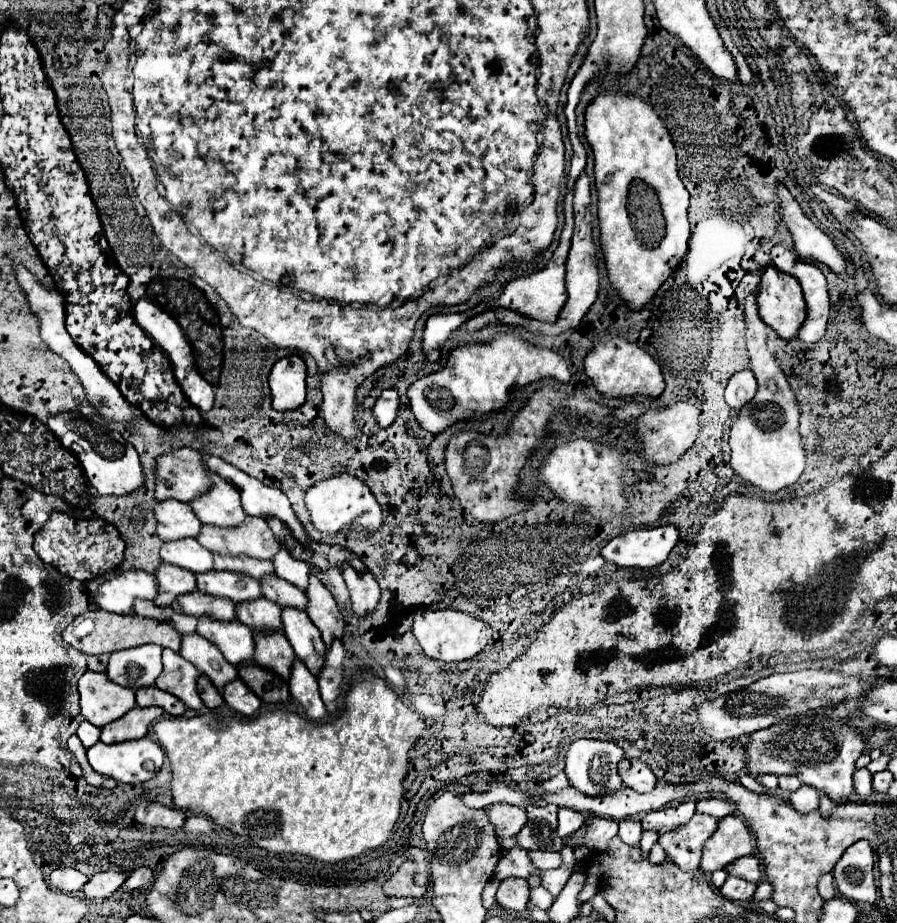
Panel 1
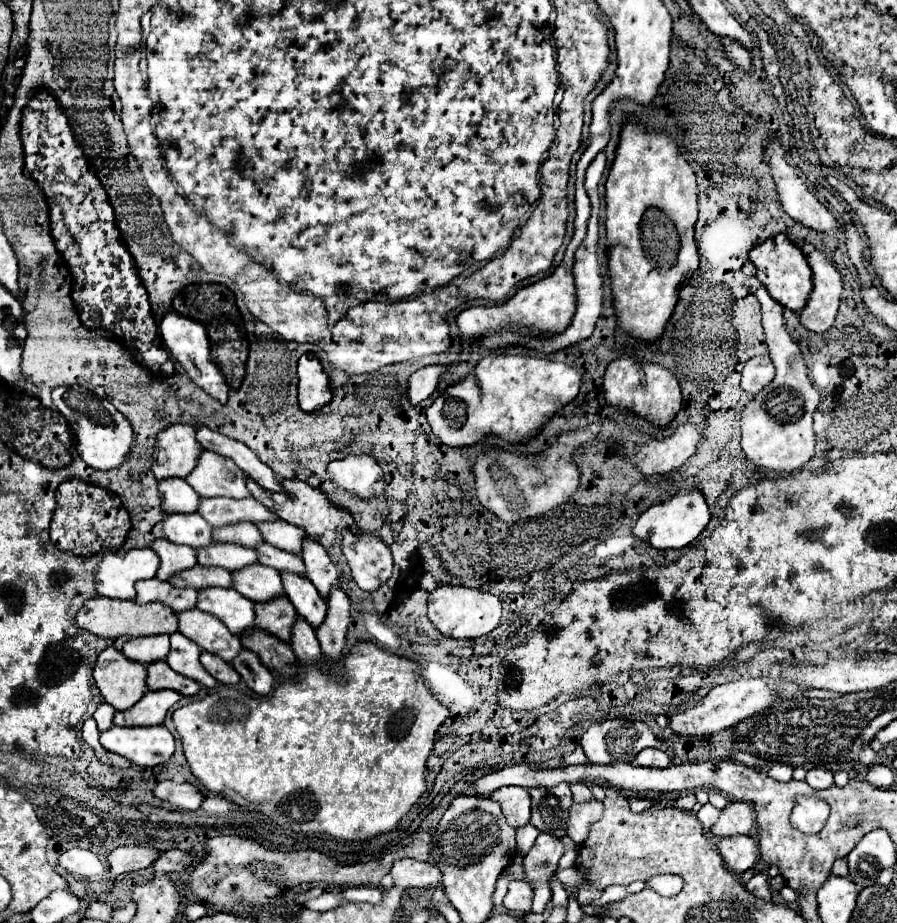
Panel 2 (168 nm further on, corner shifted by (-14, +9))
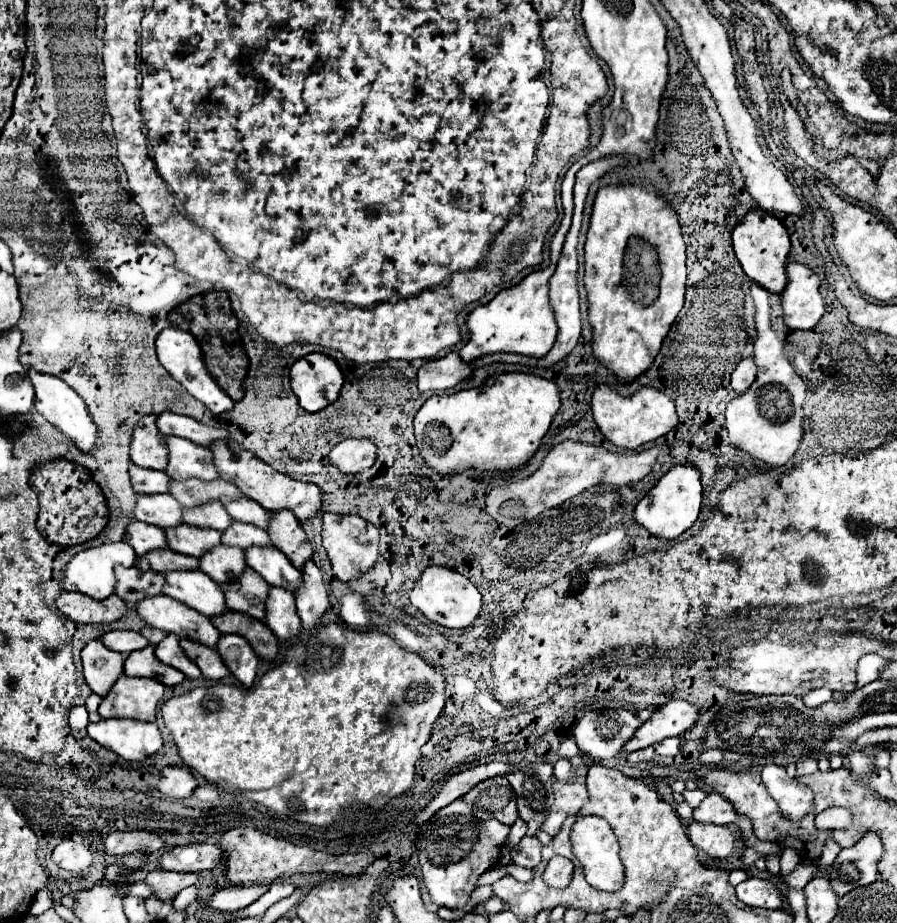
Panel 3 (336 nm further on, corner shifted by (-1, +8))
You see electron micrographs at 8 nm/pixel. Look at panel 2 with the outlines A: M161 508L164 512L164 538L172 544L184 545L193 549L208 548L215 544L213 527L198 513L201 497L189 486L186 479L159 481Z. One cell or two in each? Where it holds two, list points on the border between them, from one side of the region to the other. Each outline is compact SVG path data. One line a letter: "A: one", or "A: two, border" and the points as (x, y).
A: two, border (197, 512), (195, 511), (190, 514), (165, 514)

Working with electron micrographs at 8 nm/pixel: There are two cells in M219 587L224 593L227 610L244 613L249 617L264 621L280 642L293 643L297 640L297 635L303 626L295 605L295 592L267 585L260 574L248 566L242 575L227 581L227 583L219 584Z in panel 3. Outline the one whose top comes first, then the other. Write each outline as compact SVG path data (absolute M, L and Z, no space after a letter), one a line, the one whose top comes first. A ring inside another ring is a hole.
M248 566L236 579L219 584L224 593L227 610L244 613L259 621L265 619L265 605L270 586L260 574Z
M270 586L264 623L280 642L293 643L303 628L295 605L295 592Z

